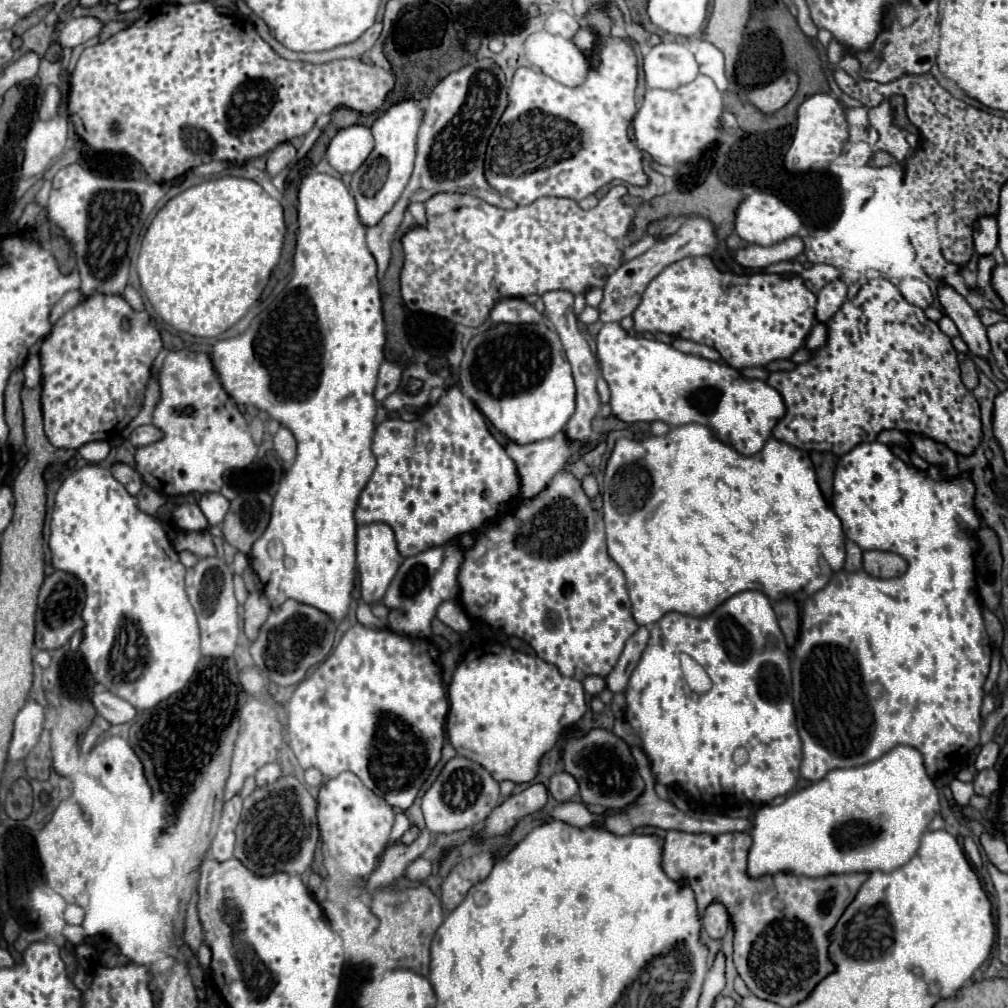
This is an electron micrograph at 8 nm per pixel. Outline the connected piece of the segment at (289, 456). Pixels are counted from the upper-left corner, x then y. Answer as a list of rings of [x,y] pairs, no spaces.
[[[280,428],[274,434],[274,450],[278,454],[278,458],[286,464],[290,464],[296,456],[296,440],[292,436],[292,432],[288,428]]]

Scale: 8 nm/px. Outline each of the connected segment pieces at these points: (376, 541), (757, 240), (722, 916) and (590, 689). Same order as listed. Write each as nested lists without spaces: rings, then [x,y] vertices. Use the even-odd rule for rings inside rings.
[[[370,524],[370,526],[360,526],[356,532],[356,568],[360,576],[360,594],[362,600],[368,604],[376,604],[382,600],[384,592],[388,590],[390,580],[394,578],[396,570],[402,564],[402,556],[396,548],[394,532],[386,524]]]
[[[754,192],[748,198],[744,198],[744,202],[736,210],[736,232],[742,240],[746,240],[750,244],[772,246],[790,236],[796,236],[800,232],[800,228],[802,228],[800,216],[774,194]]]
[[[720,902],[708,904],[708,908],[704,910],[704,916],[702,916],[702,926],[710,938],[724,938],[728,932],[728,926],[730,926],[730,916],[728,916],[724,904],[720,904]]]
[[[588,676],[582,684],[584,684],[584,690],[586,690],[588,694],[592,694],[592,696],[600,694],[600,692],[604,690],[604,686],[606,686],[604,678],[600,678],[600,676]]]

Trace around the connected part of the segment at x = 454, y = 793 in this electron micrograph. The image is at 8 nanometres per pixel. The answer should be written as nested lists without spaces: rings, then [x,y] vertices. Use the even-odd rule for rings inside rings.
[[[454,756],[452,760],[446,762],[440,776],[422,796],[422,812],[426,818],[426,828],[434,834],[450,834],[464,828],[472,828],[492,812],[498,800],[500,788],[498,782],[490,776],[490,772],[464,756]]]

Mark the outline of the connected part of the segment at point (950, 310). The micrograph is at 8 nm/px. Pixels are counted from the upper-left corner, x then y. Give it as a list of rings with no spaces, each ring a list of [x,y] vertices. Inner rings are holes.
[[[940,284],[938,286],[938,300],[946,312],[946,316],[952,318],[956,324],[962,340],[968,344],[970,352],[982,358],[990,356],[990,344],[986,338],[986,326],[980,322],[978,314],[970,308],[970,304],[960,296],[952,286]]]

